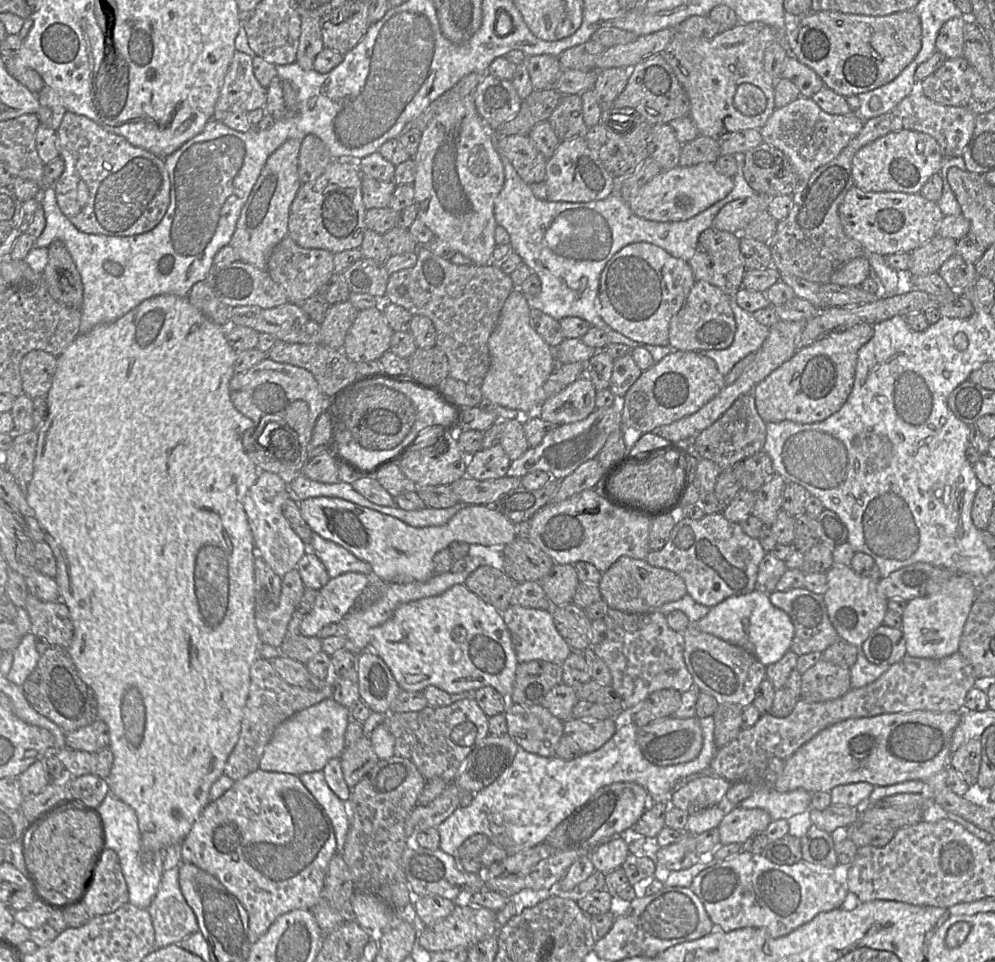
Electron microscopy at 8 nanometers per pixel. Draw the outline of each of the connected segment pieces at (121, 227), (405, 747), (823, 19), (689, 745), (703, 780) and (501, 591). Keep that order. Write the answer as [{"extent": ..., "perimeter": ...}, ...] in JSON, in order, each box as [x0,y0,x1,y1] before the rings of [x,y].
[{"extent":[54,111,171,236],"perimeter":[[[66,111],[57,133],[65,169],[54,190],[62,213],[80,231],[109,236],[133,236],[155,228],[169,203],[171,183],[164,159],[133,146],[83,115]]]},{"extent":[382,698,490,783],"perimeter":[[[470,698],[420,711],[389,712],[382,724],[394,737],[394,756],[410,760],[426,780],[440,777],[452,783],[465,759],[490,734],[488,719],[476,700]]]},{"extent":[787,10,921,97],"perimeter":[[[914,10],[900,11],[885,16],[867,16],[857,14],[846,14],[838,11],[809,11],[805,15],[788,17],[787,23],[787,45],[791,56],[797,58],[801,63],[814,70],[822,79],[824,85],[844,97],[857,96],[883,86],[894,80],[901,71],[906,68],[917,56],[921,49],[921,23]]]},{"extent":[637,717,703,766],"perimeter":[[[664,717],[637,729],[637,744],[643,757],[657,766],[676,765],[695,759],[703,747],[699,718]]]},{"extent":[670,777,731,814],"perimeter":[[[699,777],[680,785],[672,794],[670,805],[689,814],[723,805],[731,783],[720,777]]]},{"extent":[464,565,516,613],"perimeter":[[[481,565],[475,569],[464,584],[501,613],[511,606],[511,596],[516,585],[504,570],[489,565]]]}]

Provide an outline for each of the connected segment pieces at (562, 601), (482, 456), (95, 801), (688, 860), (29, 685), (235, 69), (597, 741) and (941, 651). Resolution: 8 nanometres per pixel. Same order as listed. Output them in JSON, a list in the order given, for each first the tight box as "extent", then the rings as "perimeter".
[{"extent":[537,564,580,607],"perimeter":[[[555,564],[549,574],[537,582],[553,607],[572,603],[580,583],[576,569],[571,564]]]},{"extent":[466,444,511,481],"perimeter":[[[500,444],[469,455],[466,476],[479,481],[506,476],[511,460]]]},{"extent":[69,775,109,809],"perimeter":[[[97,775],[77,776],[69,782],[69,795],[78,799],[84,807],[97,809],[109,792],[106,779]]]},{"extent":[657,835,699,871],"perimeter":[[[685,835],[679,842],[660,847],[657,852],[657,864],[668,871],[680,871],[688,869],[699,863],[696,853],[695,836]]]},{"extent":[22,645,98,733],"perimeter":[[[51,645],[42,655],[34,670],[22,684],[24,696],[31,707],[65,733],[77,730],[98,720],[95,692],[79,676],[66,647]]]},{"extent":[213,51,267,122],"perimeter":[[[235,51],[225,74],[213,118],[222,122],[232,111],[246,112],[263,108],[267,101],[267,89],[256,79],[253,57]]]},{"extent":[564,718,618,753],"perimeter":[[[570,718],[564,721],[564,736],[571,738],[583,751],[591,753],[601,748],[615,734],[618,723],[613,718],[605,720],[578,720]]]},{"extent":[901,575,976,659],"perimeter":[[[956,575],[927,596],[913,598],[907,602],[901,616],[901,630],[909,656],[941,659],[959,651],[963,628],[976,599],[976,581],[967,575]]]}]

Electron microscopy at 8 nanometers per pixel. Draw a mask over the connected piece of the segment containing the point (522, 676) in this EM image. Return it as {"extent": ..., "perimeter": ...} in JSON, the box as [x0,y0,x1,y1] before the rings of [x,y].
{"extent":[510,660,563,706],"perimeter":[[[533,660],[519,663],[510,703],[521,706],[541,705],[548,692],[563,683],[560,664]]]}

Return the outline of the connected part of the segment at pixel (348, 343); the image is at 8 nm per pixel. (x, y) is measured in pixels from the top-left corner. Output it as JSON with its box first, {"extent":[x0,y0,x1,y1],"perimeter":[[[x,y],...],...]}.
{"extent":[343,308,394,363],"perimeter":[[[380,308],[360,310],[345,337],[343,351],[354,363],[379,360],[385,352],[390,351],[393,333],[394,330],[387,323]]]}

